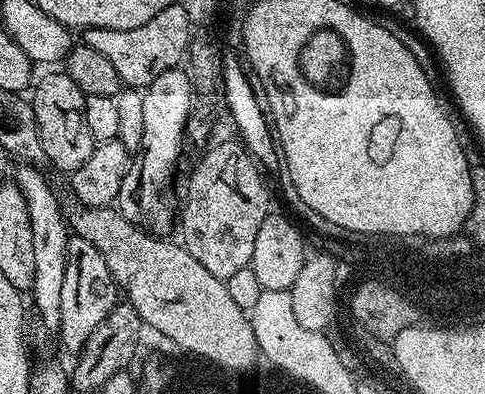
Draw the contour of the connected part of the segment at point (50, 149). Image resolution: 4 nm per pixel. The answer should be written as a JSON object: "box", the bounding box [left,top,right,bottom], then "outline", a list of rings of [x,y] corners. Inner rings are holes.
{"box":[30,72,96,172],"outline":[[[66,72],[48,74],[40,83],[35,83],[30,94],[30,101],[34,108],[34,120],[38,124],[38,140],[42,140],[42,152],[45,159],[53,162],[60,170],[71,172],[82,168],[86,160],[90,160],[90,152],[96,146],[90,128],[86,128],[84,119],[84,99],[86,95],[70,80]]]}

